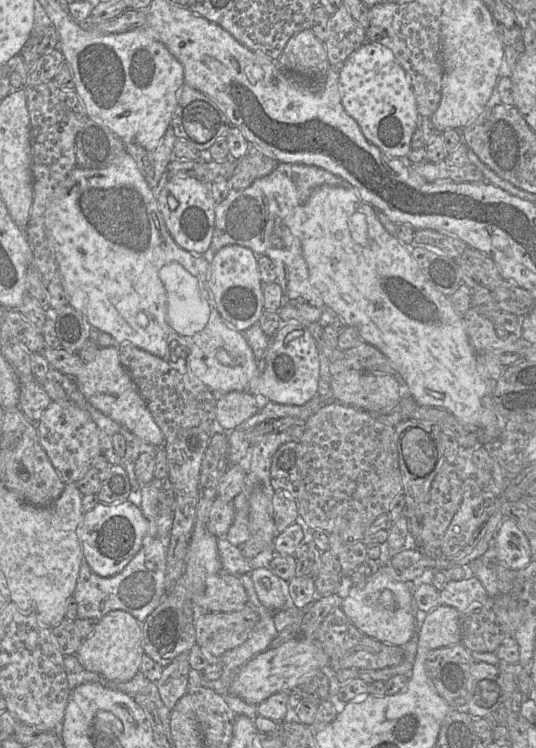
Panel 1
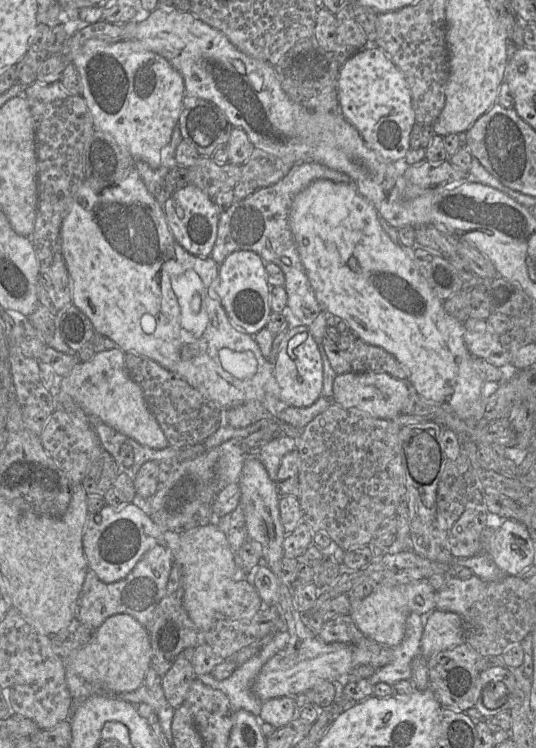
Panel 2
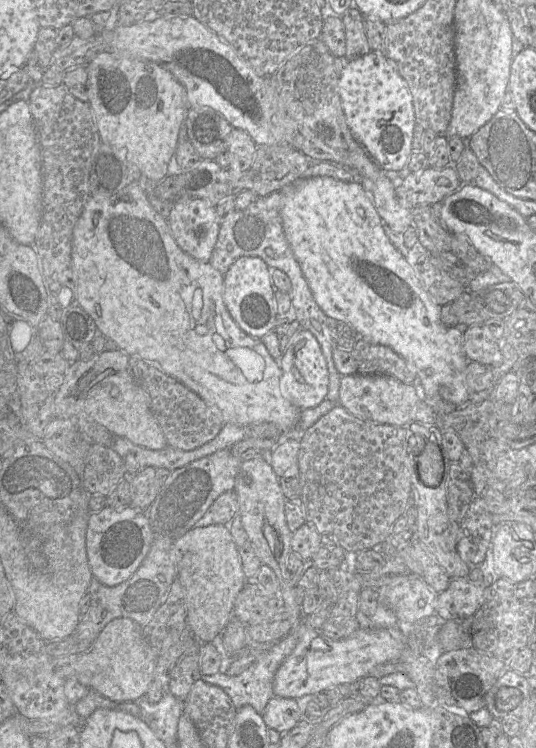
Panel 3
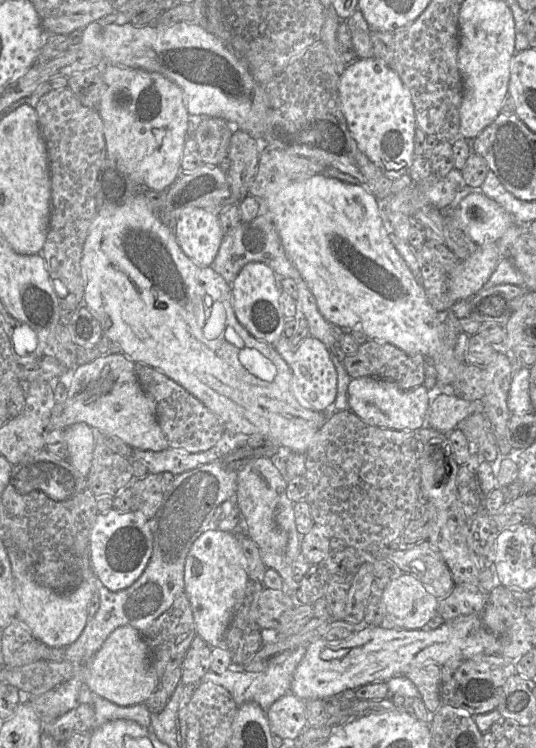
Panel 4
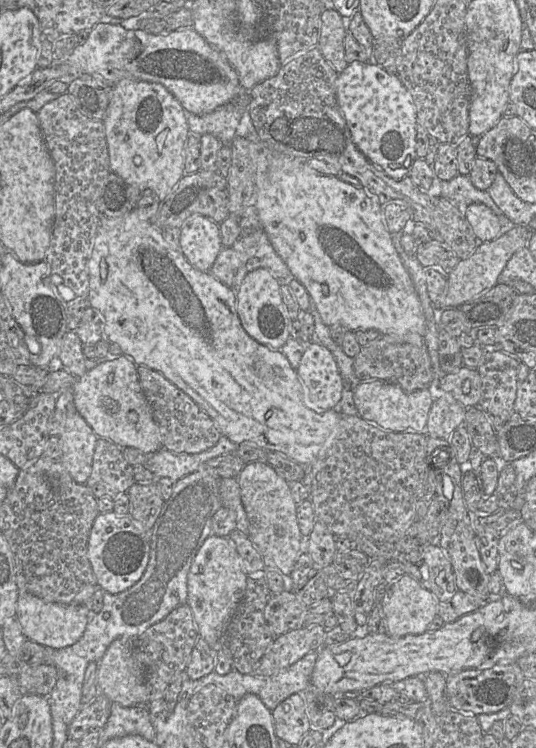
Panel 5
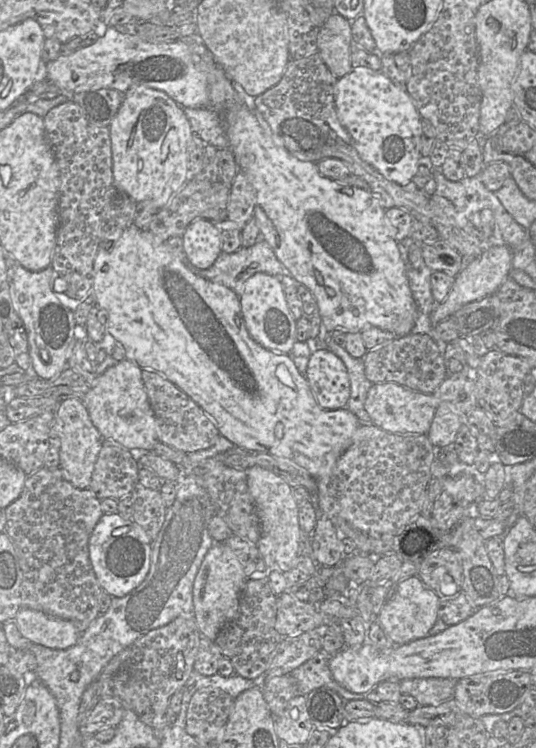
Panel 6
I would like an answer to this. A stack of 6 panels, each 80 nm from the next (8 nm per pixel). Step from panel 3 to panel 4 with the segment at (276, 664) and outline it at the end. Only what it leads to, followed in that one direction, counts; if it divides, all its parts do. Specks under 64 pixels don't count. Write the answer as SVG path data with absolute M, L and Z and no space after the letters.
M301 646L293 651L285 661L262 672L245 672L242 668L234 668L231 663L230 669L221 674L212 671L207 672L202 677L201 682L212 682L225 688L232 695L237 706L253 701L266 712L276 700L290 693L293 674L305 653L306 647Z

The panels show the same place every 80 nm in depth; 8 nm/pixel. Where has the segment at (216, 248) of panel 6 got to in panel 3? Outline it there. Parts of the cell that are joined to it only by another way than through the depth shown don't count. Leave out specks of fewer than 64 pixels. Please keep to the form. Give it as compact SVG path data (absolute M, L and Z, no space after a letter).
M199 198L175 199L167 221L183 251L199 261L210 261L222 221L215 206Z

